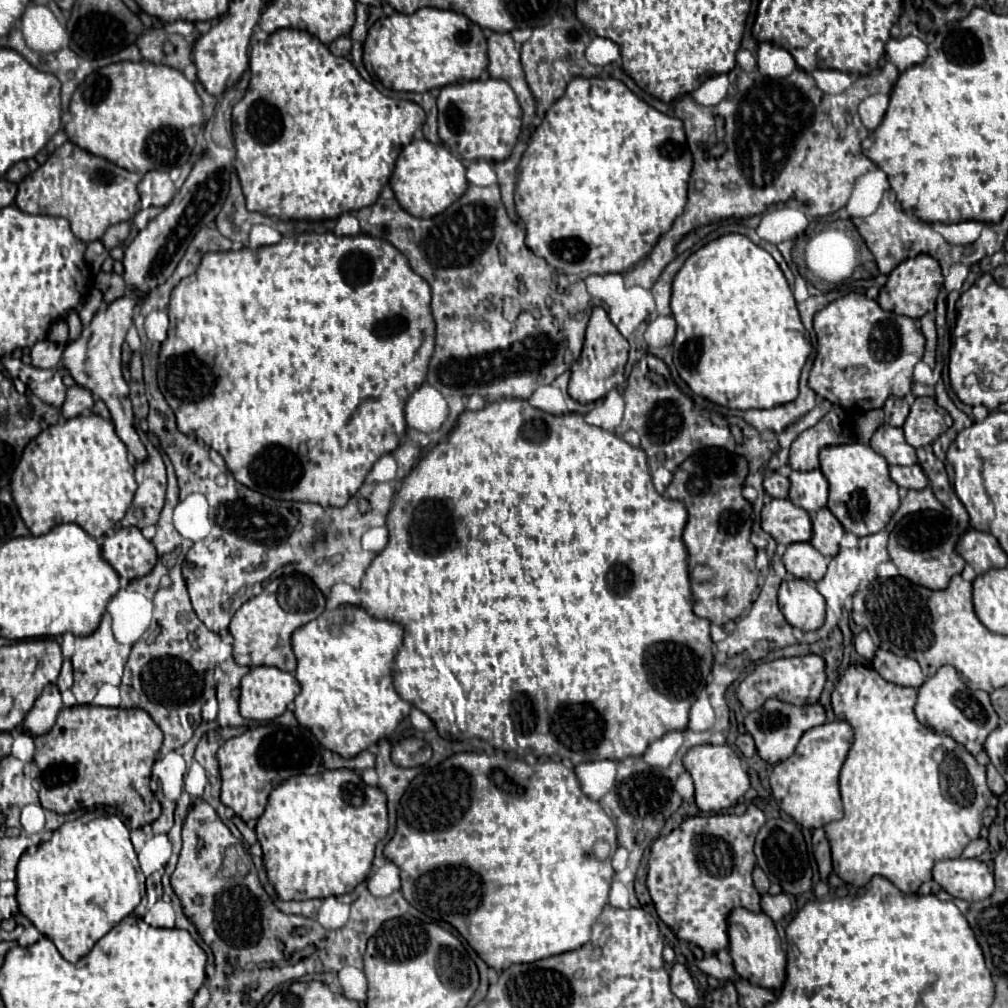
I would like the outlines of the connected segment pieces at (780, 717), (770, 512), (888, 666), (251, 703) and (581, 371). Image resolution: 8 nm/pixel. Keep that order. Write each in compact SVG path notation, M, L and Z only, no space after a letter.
M767 699L761 709L747 713L743 719L747 733L751 733L751 737L755 739L757 755L767 763L779 763L787 757L791 757L795 753L795 747L797 747L801 735L817 725L823 725L823 723L825 723L825 711L819 703L799 707L799 705L783 703L779 699Z
M771 499L761 511L761 527L783 545L811 539L809 513L789 499Z
M877 649L873 659L871 659L871 667L887 681L895 683L895 685L903 685L903 687L919 687L925 681L925 675L919 667L919 663L913 657L899 657L891 651L883 651Z
M251 667L249 673L241 679L239 695L239 713L251 721L269 721L285 713L287 705L299 693L299 683L293 673L281 671L277 667Z
M593 307L581 357L571 369L571 379L569 379L571 399L575 399L579 403L591 403L591 401L603 399L611 389L621 385L625 381L627 353L629 353L629 341L611 323L607 311L603 307Z

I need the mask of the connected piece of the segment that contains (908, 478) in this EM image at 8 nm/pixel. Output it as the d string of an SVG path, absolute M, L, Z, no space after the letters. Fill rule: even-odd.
M909 465L909 467L889 467L891 469L891 479L905 489L925 489L927 477L919 465Z

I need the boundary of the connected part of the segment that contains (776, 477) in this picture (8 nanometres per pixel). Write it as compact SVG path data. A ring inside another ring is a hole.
M773 471L765 477L763 487L771 497L787 497L789 495L789 479L777 471Z

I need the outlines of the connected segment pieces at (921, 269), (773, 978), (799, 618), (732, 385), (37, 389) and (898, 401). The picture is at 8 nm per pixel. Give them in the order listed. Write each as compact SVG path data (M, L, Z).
M917 255L913 259L905 259L899 267L895 267L895 271L889 273L885 287L877 297L877 303L883 311L893 311L897 315L919 319L925 313L935 311L935 299L941 287L943 287L943 275L939 263L931 255Z
M737 907L727 917L727 935L729 935L729 955L733 959L733 967L739 977L755 983L759 987L767 987L771 991L779 991L785 981L785 951L781 947L777 929L773 921L765 913L753 913L743 907Z
M789 579L779 587L779 607L785 619L801 631L813 631L823 625L823 595L805 579Z
M727 233L691 253L673 279L671 311L677 321L673 363L689 389L729 409L771 409L797 397L801 369L811 353L811 337L799 319L793 293L775 259L745 235Z
M29 365L29 389L33 394L43 399L43 403L61 409L65 403L67 387L61 381L59 369L37 369Z
M889 397L883 405L885 421L893 427L901 427L909 415L909 403L903 397Z

